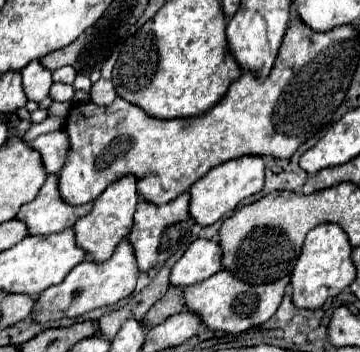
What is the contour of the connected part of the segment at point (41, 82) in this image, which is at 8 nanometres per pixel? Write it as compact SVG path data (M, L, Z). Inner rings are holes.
M33 60L31 64L27 64L27 68L23 68L21 76L23 76L23 90L29 100L41 102L43 98L49 96L49 88L53 84L51 72L47 72L47 68L43 68L43 64L39 60Z

